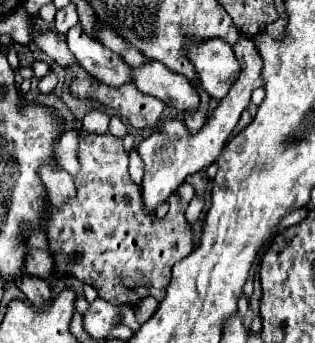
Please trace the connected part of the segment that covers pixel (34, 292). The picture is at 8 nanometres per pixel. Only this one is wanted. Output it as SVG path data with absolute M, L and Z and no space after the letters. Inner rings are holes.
M20 275L16 279L16 287L26 295L26 299L38 307L38 309L46 309L52 301L52 295L50 295L50 285L48 281L40 279L40 277L30 277L30 275Z

